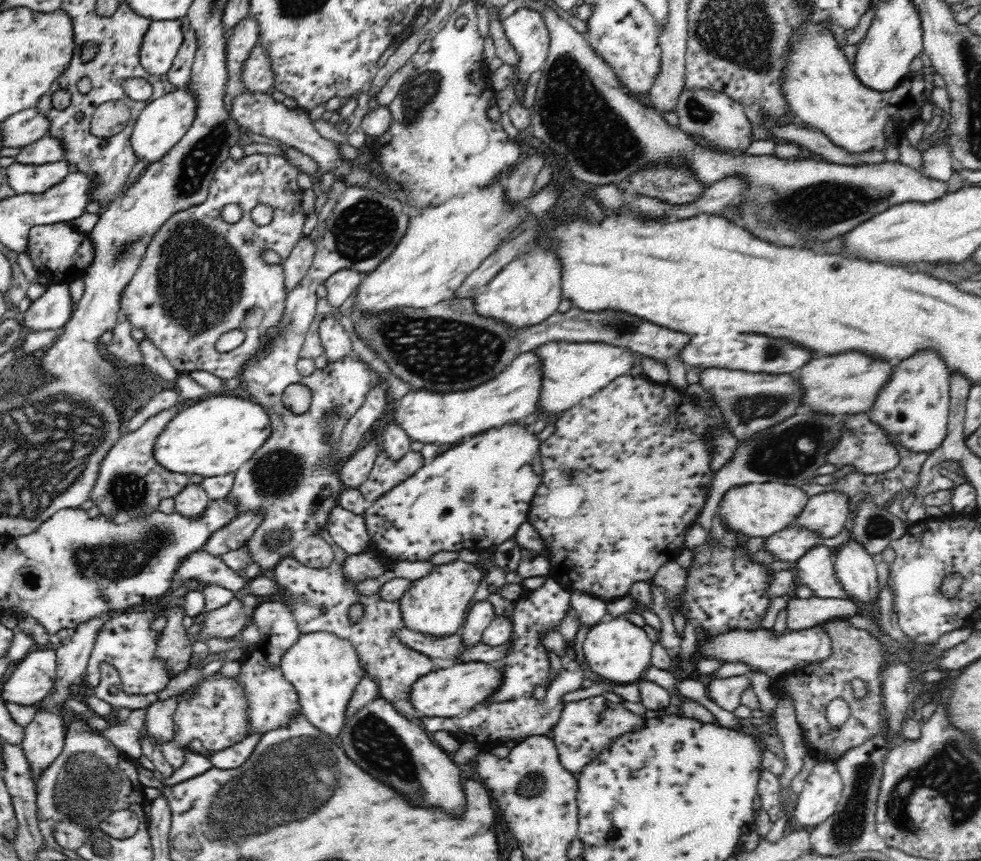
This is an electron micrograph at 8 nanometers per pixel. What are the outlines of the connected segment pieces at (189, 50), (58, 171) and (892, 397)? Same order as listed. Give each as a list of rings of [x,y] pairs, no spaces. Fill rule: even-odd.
[[[190,30],[186,32],[184,41],[174,57],[172,67],[166,74],[168,82],[176,89],[184,89],[188,85],[196,48],[197,41],[194,32]]]
[[[64,160],[41,165],[12,163],[7,168],[9,185],[17,194],[46,192],[67,174],[68,164]]]
[[[920,351],[910,360],[895,362],[892,372],[890,372],[890,378],[886,380],[886,384],[876,394],[874,404],[864,413],[868,415],[868,419],[872,423],[876,423],[884,429],[884,433],[888,435],[892,444],[898,444],[910,453],[926,453],[926,455],[929,455],[946,438],[950,406],[950,378],[950,373],[948,373],[944,361],[938,357],[936,351]]]

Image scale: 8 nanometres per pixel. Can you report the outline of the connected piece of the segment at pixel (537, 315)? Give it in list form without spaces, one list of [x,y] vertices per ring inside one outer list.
[[[536,247],[503,266],[484,288],[472,296],[472,300],[474,313],[478,317],[504,323],[508,325],[508,329],[515,331],[544,322],[556,313],[556,308],[562,300],[560,296],[562,290],[560,290],[558,259],[550,251]]]

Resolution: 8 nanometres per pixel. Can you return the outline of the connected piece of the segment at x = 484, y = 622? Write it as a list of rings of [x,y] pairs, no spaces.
[[[476,601],[467,611],[464,625],[456,632],[456,635],[460,635],[464,647],[473,647],[480,643],[482,634],[487,630],[490,622],[496,618],[494,608],[489,601]]]

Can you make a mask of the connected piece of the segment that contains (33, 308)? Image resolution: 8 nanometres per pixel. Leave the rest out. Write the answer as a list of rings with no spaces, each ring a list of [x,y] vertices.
[[[51,284],[48,292],[30,302],[22,312],[20,328],[23,333],[62,329],[75,308],[70,301],[68,285]]]

